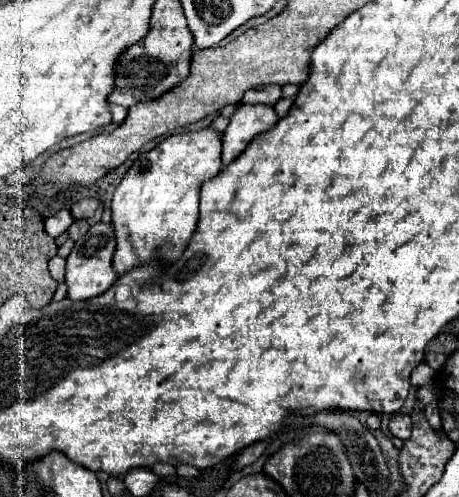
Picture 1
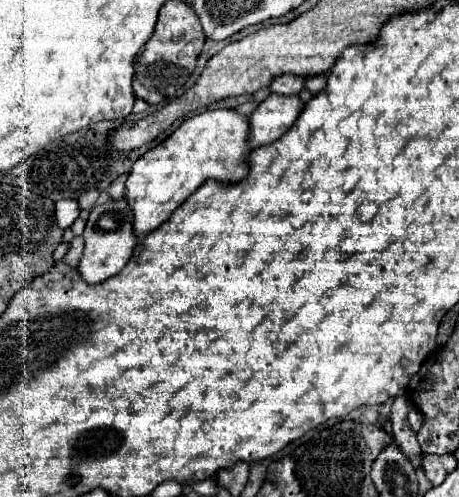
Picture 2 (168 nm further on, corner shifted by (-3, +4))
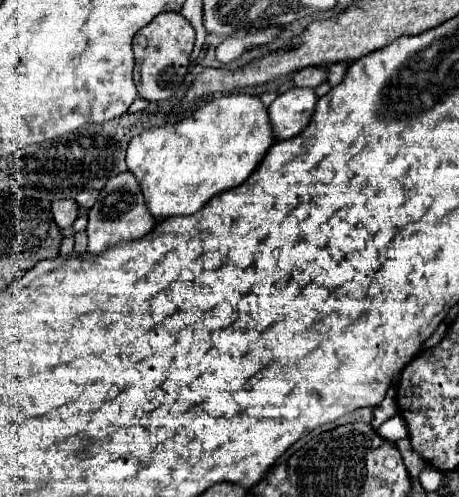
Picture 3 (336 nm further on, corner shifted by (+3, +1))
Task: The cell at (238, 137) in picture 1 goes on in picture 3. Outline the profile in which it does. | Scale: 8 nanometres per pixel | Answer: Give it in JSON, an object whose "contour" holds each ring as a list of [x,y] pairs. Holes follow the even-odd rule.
{"contour":[[[293,87],[287,93],[279,95],[269,105],[275,137],[291,139],[299,135],[309,125],[315,105],[317,105],[317,95],[309,87]]]}

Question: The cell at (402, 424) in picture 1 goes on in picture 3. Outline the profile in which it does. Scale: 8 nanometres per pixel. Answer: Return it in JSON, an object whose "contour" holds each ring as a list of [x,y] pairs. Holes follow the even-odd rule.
{"contour":[[[409,439],[397,441],[397,449],[399,449],[401,455],[403,455],[403,461],[405,461],[405,467],[407,467],[409,475],[411,475],[413,479],[419,479],[419,473],[427,467],[425,459],[421,459],[421,455],[417,455],[417,451],[413,451]]]}

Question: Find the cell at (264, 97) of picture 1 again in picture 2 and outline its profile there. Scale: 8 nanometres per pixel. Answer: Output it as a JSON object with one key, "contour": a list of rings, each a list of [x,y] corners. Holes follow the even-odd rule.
{"contour":[[[283,74],[283,76],[277,76],[275,80],[271,80],[269,90],[271,90],[271,94],[293,96],[293,94],[299,94],[303,90],[303,82],[305,82],[305,78],[301,78],[301,76]]]}

